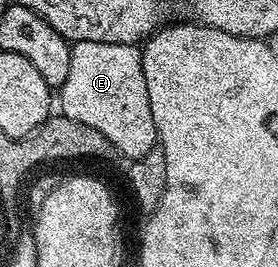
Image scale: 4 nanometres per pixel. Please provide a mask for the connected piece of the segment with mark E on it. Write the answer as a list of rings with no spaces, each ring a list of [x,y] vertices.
[[[76,42],[70,48],[68,80],[60,88],[61,113],[96,128],[126,160],[143,158],[155,149],[158,133],[148,104],[142,52],[129,42]]]

